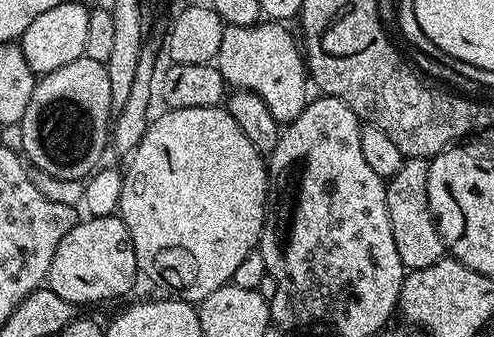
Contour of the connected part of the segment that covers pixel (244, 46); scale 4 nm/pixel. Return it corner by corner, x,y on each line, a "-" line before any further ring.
261,20
252,26
225,25
222,32
222,48
218,48
215,65
220,67
225,83
238,90
249,90
258,96
270,108
277,122
287,124
300,115
310,101
310,79
306,69
306,58
301,47
292,39
292,34
287,30
287,25
276,20

